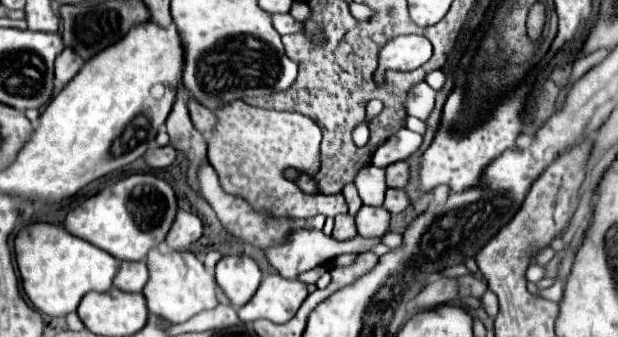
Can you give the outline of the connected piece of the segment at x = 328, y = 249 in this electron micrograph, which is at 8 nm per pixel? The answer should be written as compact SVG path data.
M296 231L292 233L292 237L288 239L288 243L284 245L274 245L272 249L266 249L266 257L270 261L270 265L286 279L296 279L296 275L304 273L304 271L310 271L318 265L326 265L330 261L334 261L338 255L342 253L355 253L360 255L360 253L367 252L371 250L376 243L381 242L381 237L366 239L356 235L354 239L348 239L348 241L336 241L332 237L326 237L322 231Z

